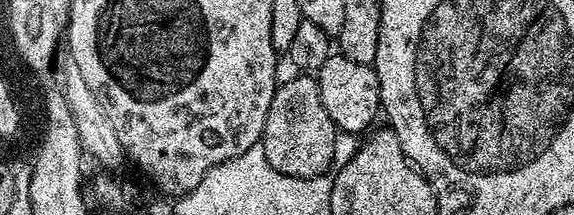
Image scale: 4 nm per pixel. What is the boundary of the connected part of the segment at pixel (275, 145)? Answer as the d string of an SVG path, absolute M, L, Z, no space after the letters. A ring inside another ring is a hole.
M307 72L295 77L299 78L289 79L284 86L283 83L276 85L273 104L269 104L269 116L265 116L261 145L265 160L269 160L277 172L285 176L312 178L332 169L331 161L337 158L333 152L337 129L321 102L318 81Z

